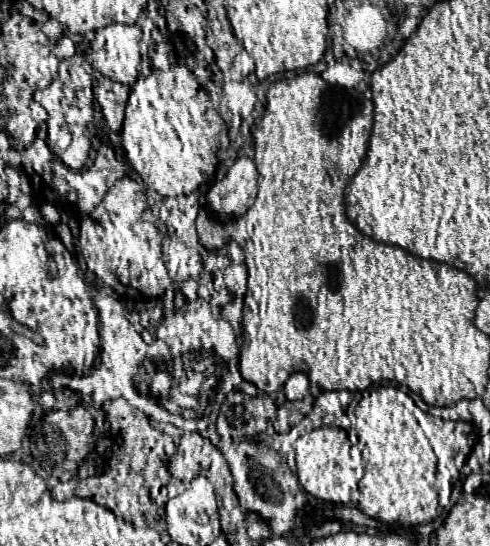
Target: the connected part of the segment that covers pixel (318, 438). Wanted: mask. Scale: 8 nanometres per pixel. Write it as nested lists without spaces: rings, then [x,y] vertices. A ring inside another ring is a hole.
[[[351,417],[351,428],[346,432],[336,426],[320,426],[300,436],[294,444],[296,450],[296,475],[302,488],[318,500],[332,504],[346,504],[358,482],[364,476],[364,460],[358,450],[358,436],[352,430],[356,418]]]

